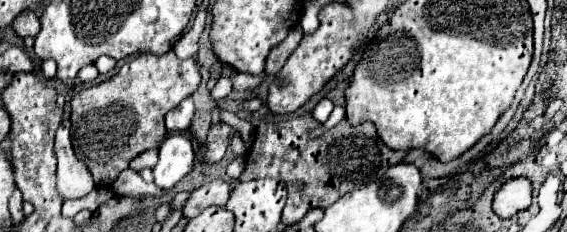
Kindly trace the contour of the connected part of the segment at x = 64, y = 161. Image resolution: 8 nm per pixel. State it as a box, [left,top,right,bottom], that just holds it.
[55,119,95,201]

